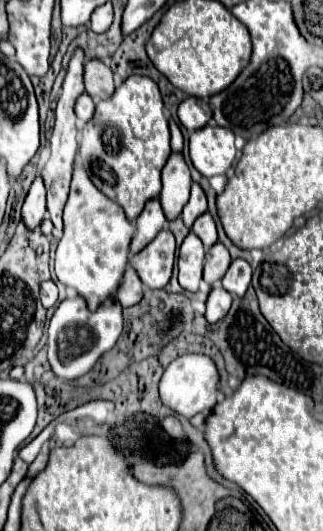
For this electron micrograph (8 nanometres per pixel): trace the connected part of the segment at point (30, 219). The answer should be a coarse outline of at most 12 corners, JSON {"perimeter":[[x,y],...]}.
{"perimeter":[[36,177],[22,207],[22,221],[34,231],[46,215],[46,189]]}

